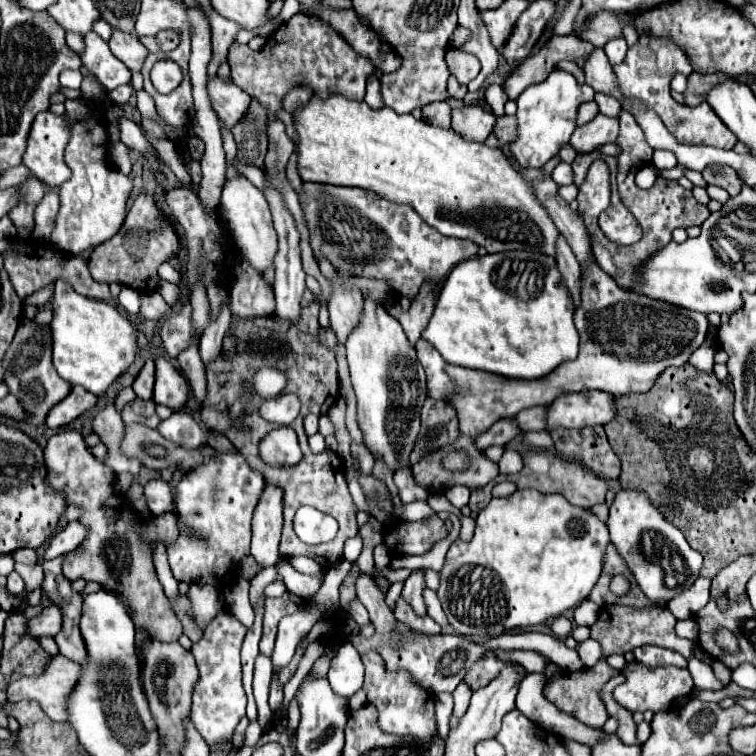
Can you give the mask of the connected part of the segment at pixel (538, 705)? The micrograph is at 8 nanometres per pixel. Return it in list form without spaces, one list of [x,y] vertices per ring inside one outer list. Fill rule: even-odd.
[[[529,673],[519,687],[517,693],[517,709],[529,717],[533,723],[541,725],[543,729],[549,729],[549,733],[557,733],[557,737],[567,737],[573,741],[581,741],[585,745],[593,745],[597,739],[599,729],[591,729],[577,721],[575,717],[559,711],[551,701],[543,697],[543,685],[547,683],[547,677],[541,673]]]

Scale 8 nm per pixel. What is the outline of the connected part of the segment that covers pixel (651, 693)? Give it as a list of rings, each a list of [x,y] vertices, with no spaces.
[[[633,661],[633,663],[627,663],[621,669],[621,673],[625,675],[625,683],[619,685],[613,691],[613,695],[619,701],[619,705],[623,705],[629,711],[641,711],[643,713],[643,711],[651,709],[653,713],[657,713],[657,711],[671,709],[677,699],[681,699],[683,695],[691,695],[693,687],[695,687],[693,679],[691,679],[691,673],[687,669],[681,669],[681,667],[675,667],[675,665],[647,667],[639,661]]]

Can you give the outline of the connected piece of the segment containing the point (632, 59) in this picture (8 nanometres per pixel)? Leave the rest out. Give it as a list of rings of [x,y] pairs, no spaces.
[[[641,33],[639,41],[629,47],[627,57],[621,65],[613,65],[613,73],[617,83],[633,83],[633,97],[647,105],[647,109],[655,111],[669,133],[683,145],[711,145],[721,149],[733,149],[739,141],[737,135],[709,109],[709,105],[687,107],[677,103],[669,93],[669,81],[675,73],[691,73],[693,63],[689,55],[671,39],[659,39],[651,33]]]

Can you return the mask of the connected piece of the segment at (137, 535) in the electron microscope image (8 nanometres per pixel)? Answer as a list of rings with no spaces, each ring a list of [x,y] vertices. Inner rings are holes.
[[[61,431],[53,435],[47,441],[43,453],[47,467],[47,487],[63,493],[67,505],[79,507],[79,523],[89,529],[81,545],[63,555],[63,575],[69,581],[85,579],[87,583],[99,583],[99,587],[109,589],[127,603],[129,615],[137,627],[145,629],[159,641],[177,641],[183,633],[181,623],[171,611],[163,587],[157,579],[151,561],[151,545],[149,541],[141,539],[143,521],[139,519],[135,507],[129,505],[129,499],[115,491],[113,469],[93,457],[79,431]]]

